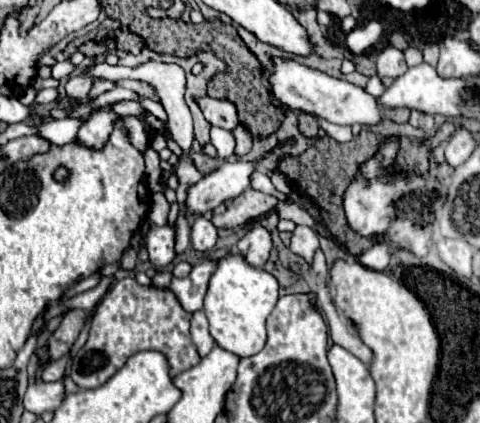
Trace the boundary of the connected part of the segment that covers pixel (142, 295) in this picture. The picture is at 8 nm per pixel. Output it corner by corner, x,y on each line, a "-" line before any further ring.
135,278
119,280
99,302
85,346
73,356
71,380
79,388
97,388
105,384
129,358
141,350
165,350
173,376
193,368
201,356
189,336
191,314
181,308
171,290
139,286

